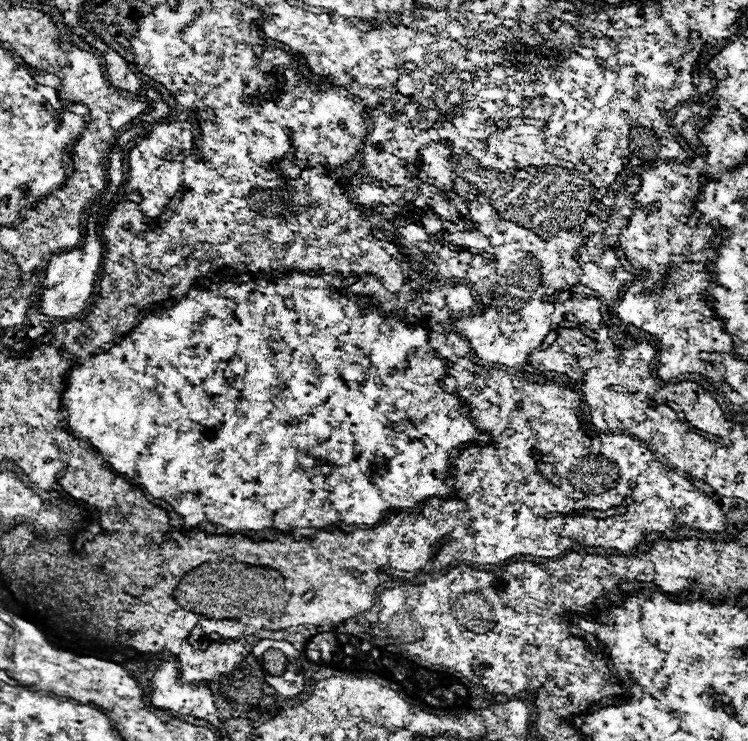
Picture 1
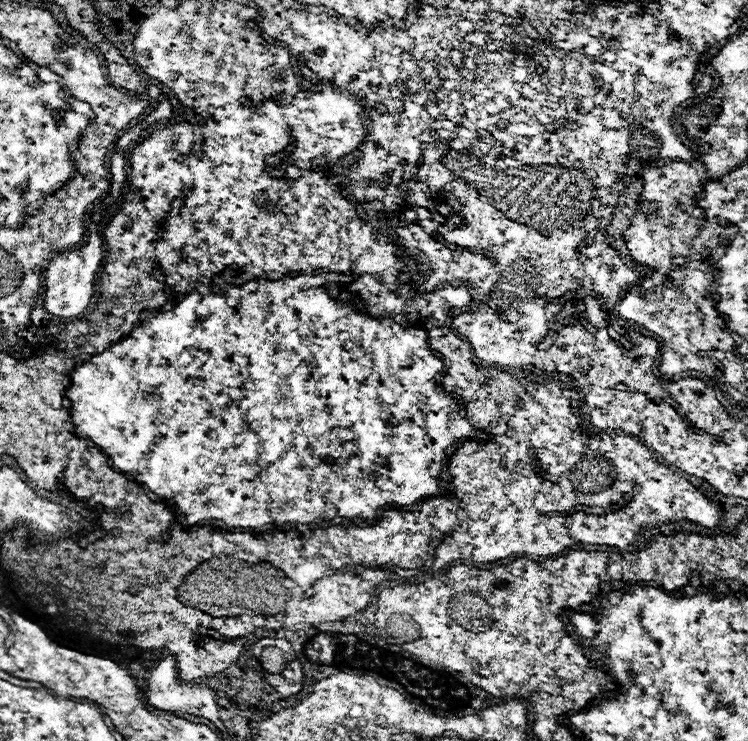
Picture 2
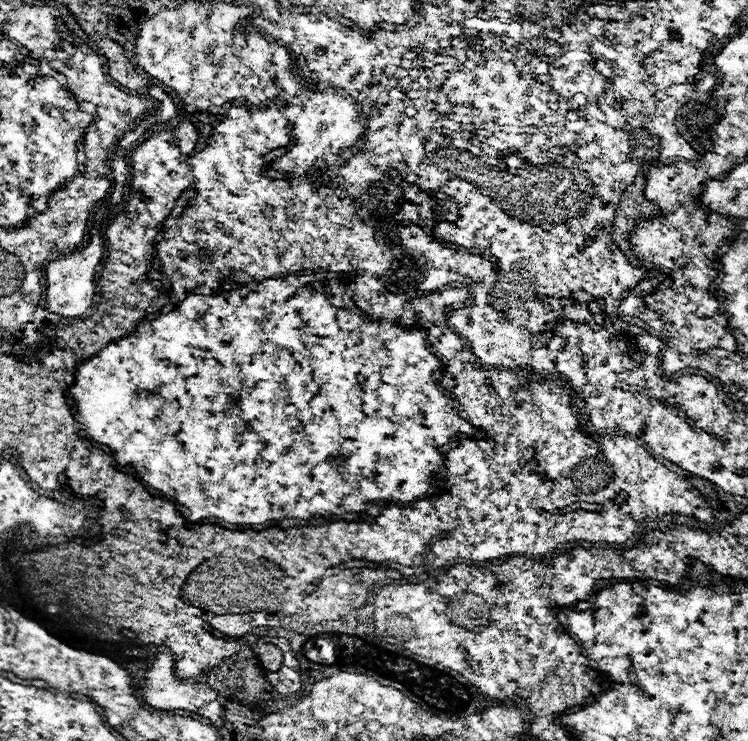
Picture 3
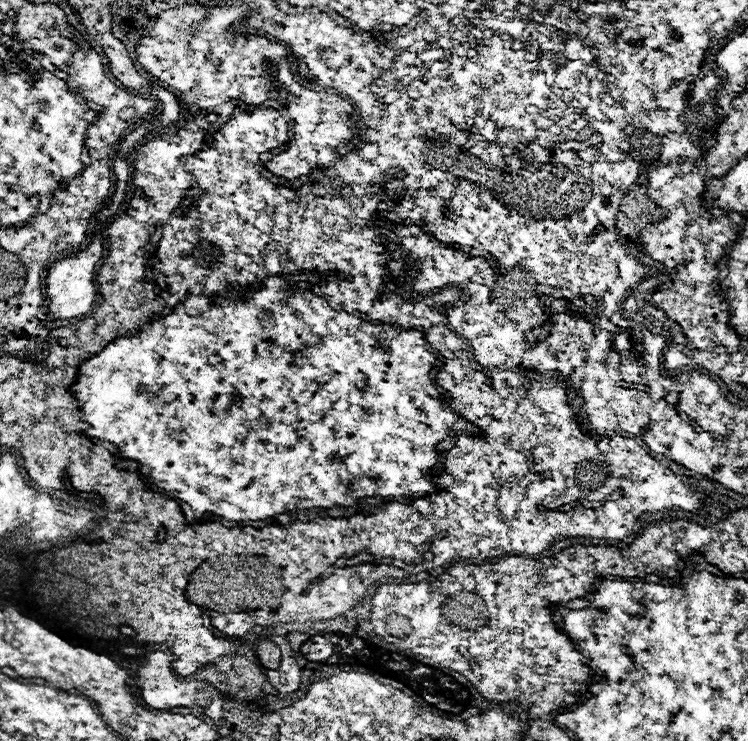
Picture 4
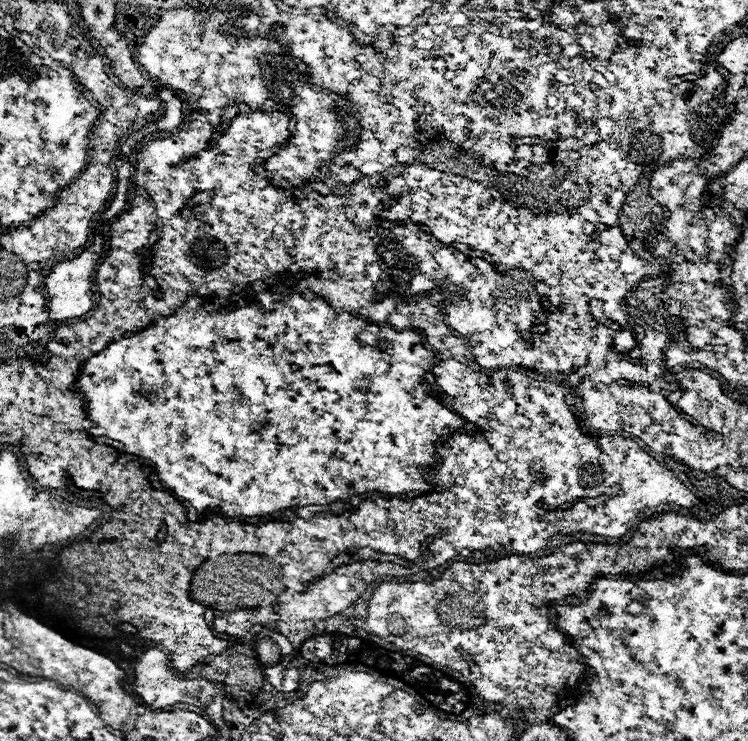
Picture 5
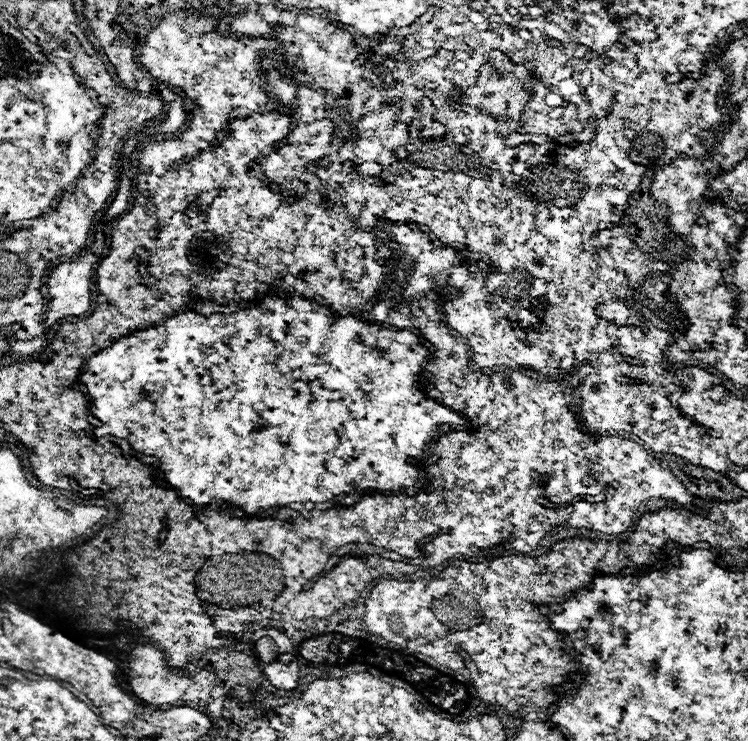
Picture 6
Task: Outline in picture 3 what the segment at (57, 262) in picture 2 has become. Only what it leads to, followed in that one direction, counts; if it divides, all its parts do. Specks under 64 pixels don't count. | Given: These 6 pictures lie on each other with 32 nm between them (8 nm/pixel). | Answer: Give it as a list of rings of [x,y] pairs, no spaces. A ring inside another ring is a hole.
[[[92,234],[86,248],[60,256],[48,264],[46,268],[46,308],[48,312],[58,314],[62,318],[78,318],[90,308],[92,296],[94,296],[94,274],[104,254],[102,244],[104,244],[102,236]]]

